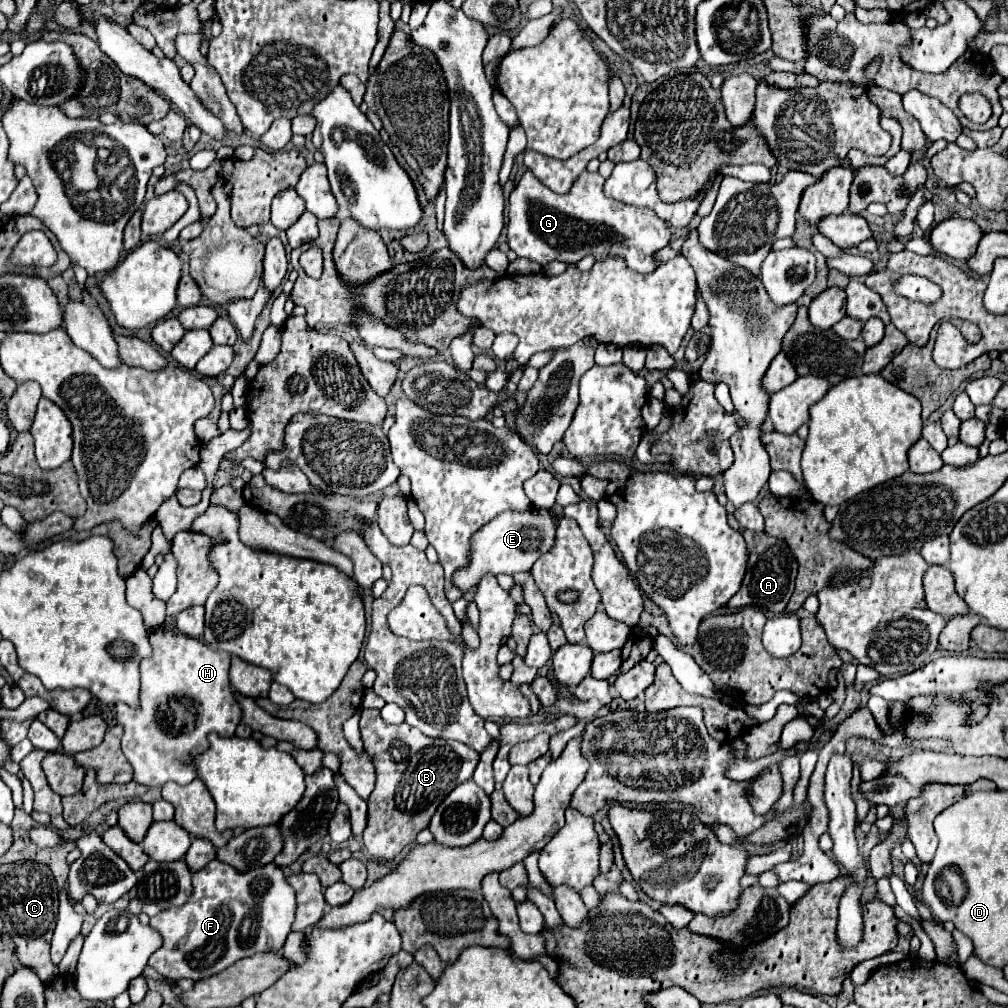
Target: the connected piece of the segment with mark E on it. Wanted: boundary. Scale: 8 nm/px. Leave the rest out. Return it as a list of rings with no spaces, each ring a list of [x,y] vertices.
[[[530,508],[528,512],[502,512],[494,520],[490,520],[476,536],[472,536],[472,560],[468,568],[462,568],[454,576],[454,584],[460,590],[470,590],[478,584],[484,572],[492,574],[516,574],[516,572],[530,572],[532,564],[548,552],[556,542],[556,524],[548,510]]]

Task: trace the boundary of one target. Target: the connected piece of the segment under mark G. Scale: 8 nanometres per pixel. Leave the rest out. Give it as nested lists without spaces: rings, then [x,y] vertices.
[[[526,172],[508,198],[510,212],[506,236],[510,248],[520,258],[528,258],[542,266],[552,260],[574,264],[586,254],[594,254],[598,262],[608,256],[622,256],[632,270],[640,274],[654,272],[658,268],[654,254],[670,242],[666,222],[648,208],[628,206],[604,196],[602,186],[604,178],[598,172],[582,172],[568,194],[556,194],[540,184],[532,172]]]

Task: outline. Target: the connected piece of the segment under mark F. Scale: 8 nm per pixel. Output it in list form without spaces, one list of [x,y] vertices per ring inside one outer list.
[[[212,860],[202,870],[192,874],[194,892],[188,898],[188,904],[178,908],[168,908],[156,916],[150,918],[150,926],[162,932],[164,944],[158,948],[152,958],[150,966],[158,970],[166,978],[190,978],[190,980],[202,980],[212,974],[222,972],[224,968],[232,966],[234,962],[258,954],[258,952],[278,952],[282,950],[286,936],[290,934],[290,926],[294,922],[296,912],[296,900],[292,886],[286,884],[286,878],[282,870],[276,864],[266,864],[262,868],[252,868],[246,872],[238,872],[226,862]]]

